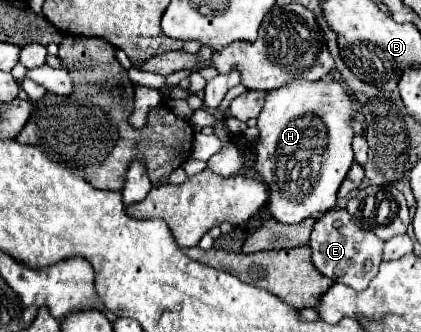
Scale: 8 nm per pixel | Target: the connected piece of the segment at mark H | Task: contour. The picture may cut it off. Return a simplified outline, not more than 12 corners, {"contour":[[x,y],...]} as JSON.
{"contour":[[336,79],[266,91],[256,173],[300,223],[354,163],[356,99]]}

